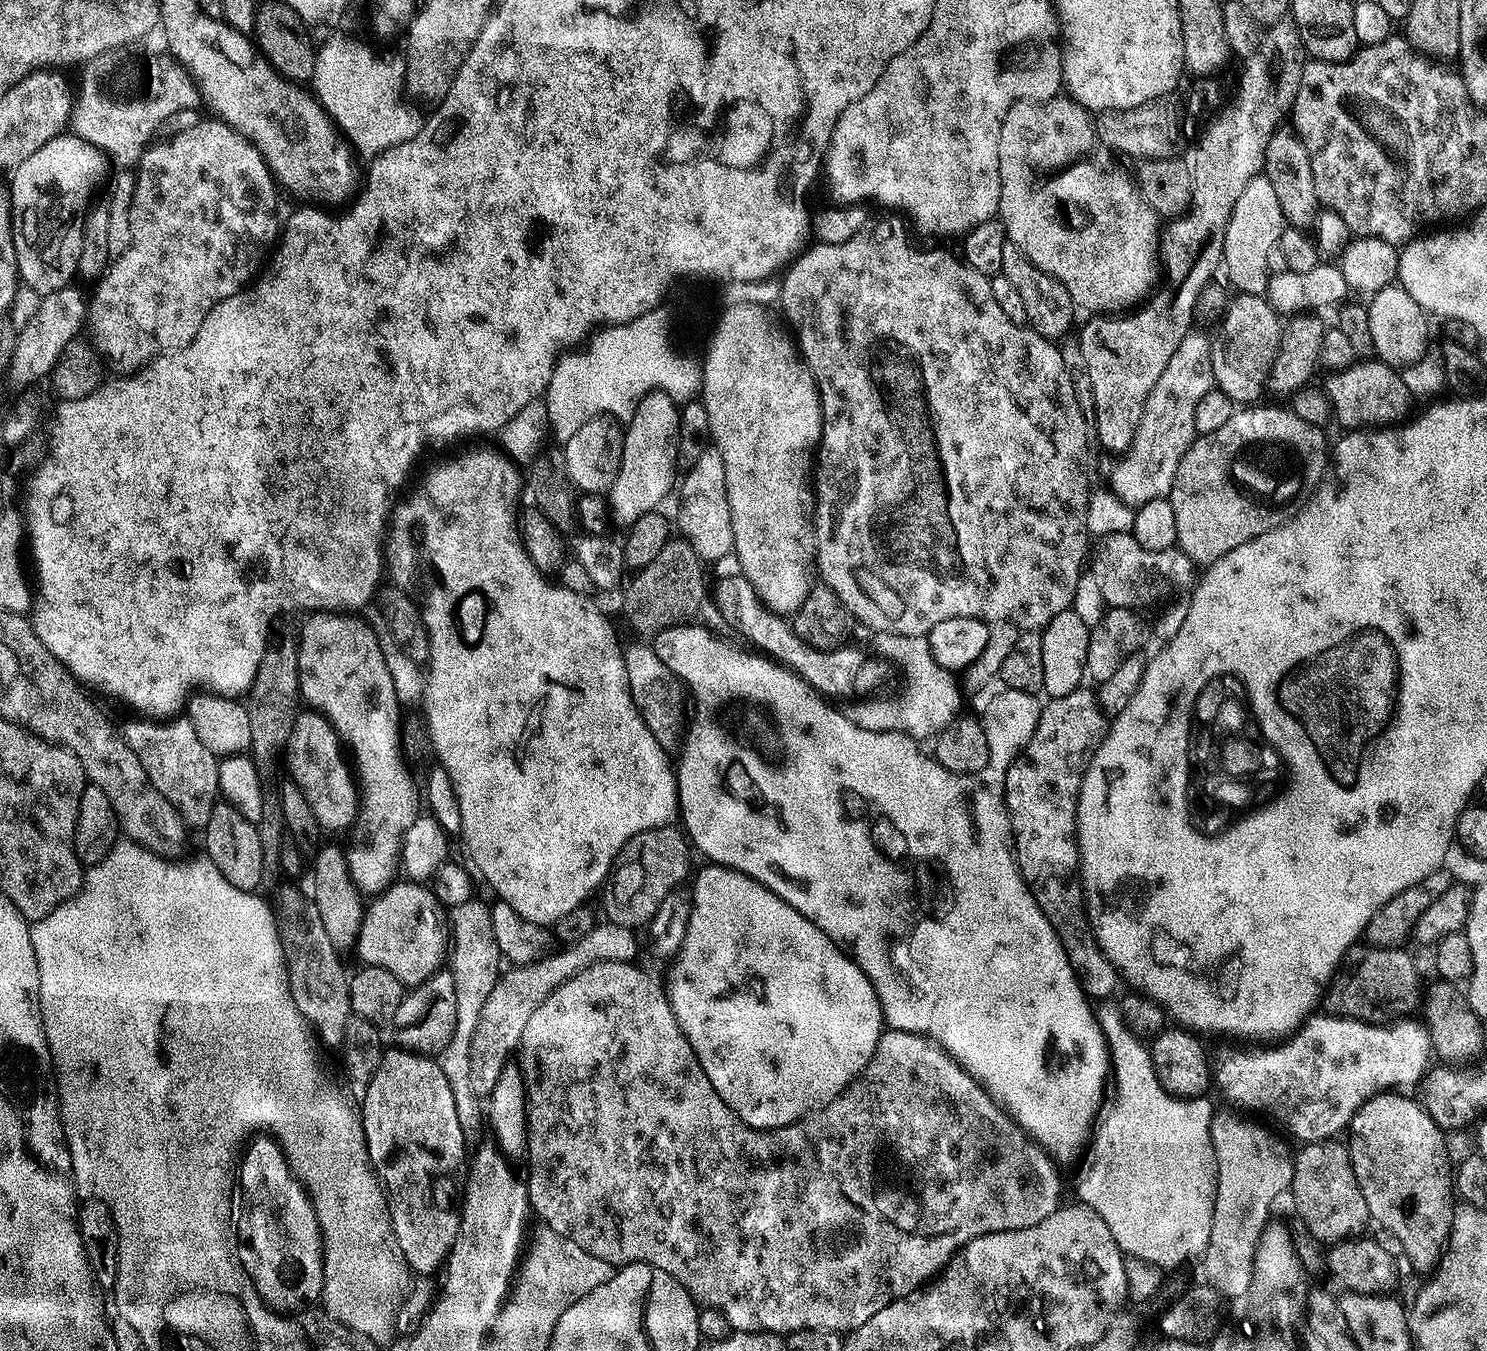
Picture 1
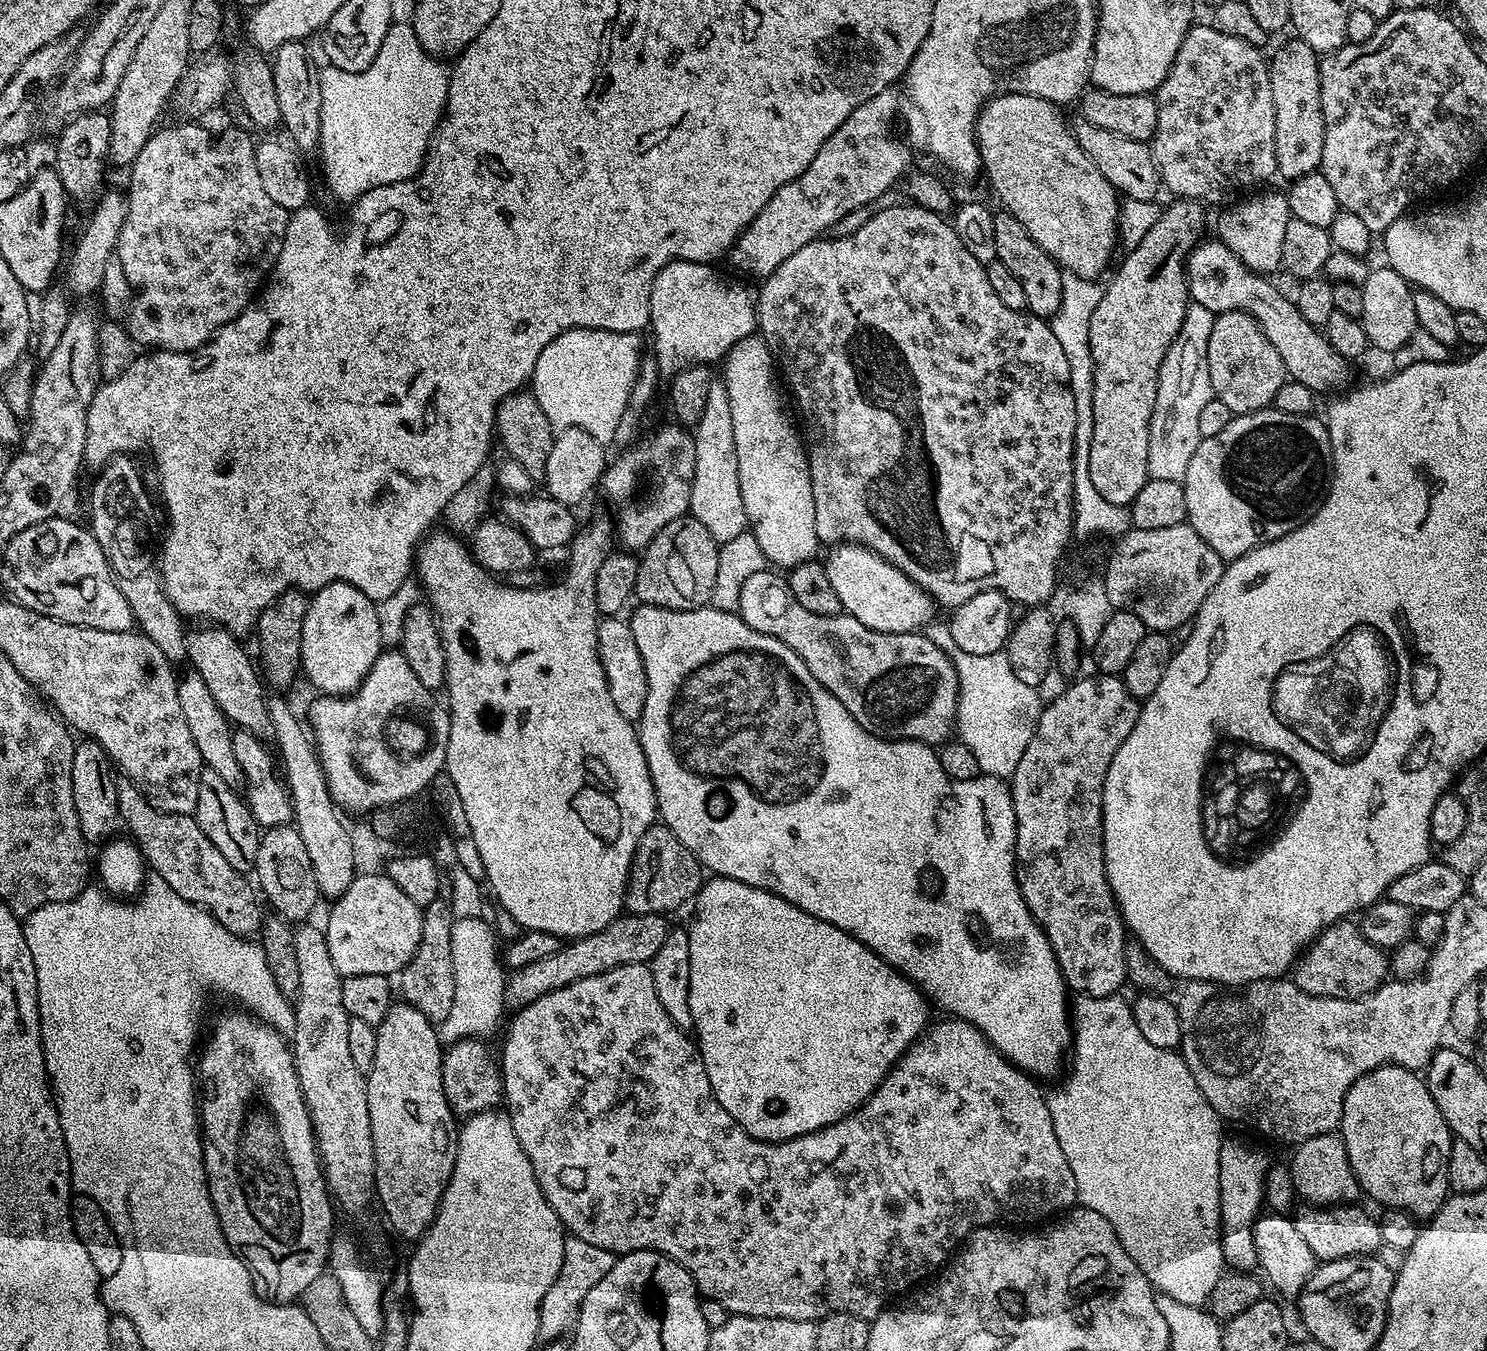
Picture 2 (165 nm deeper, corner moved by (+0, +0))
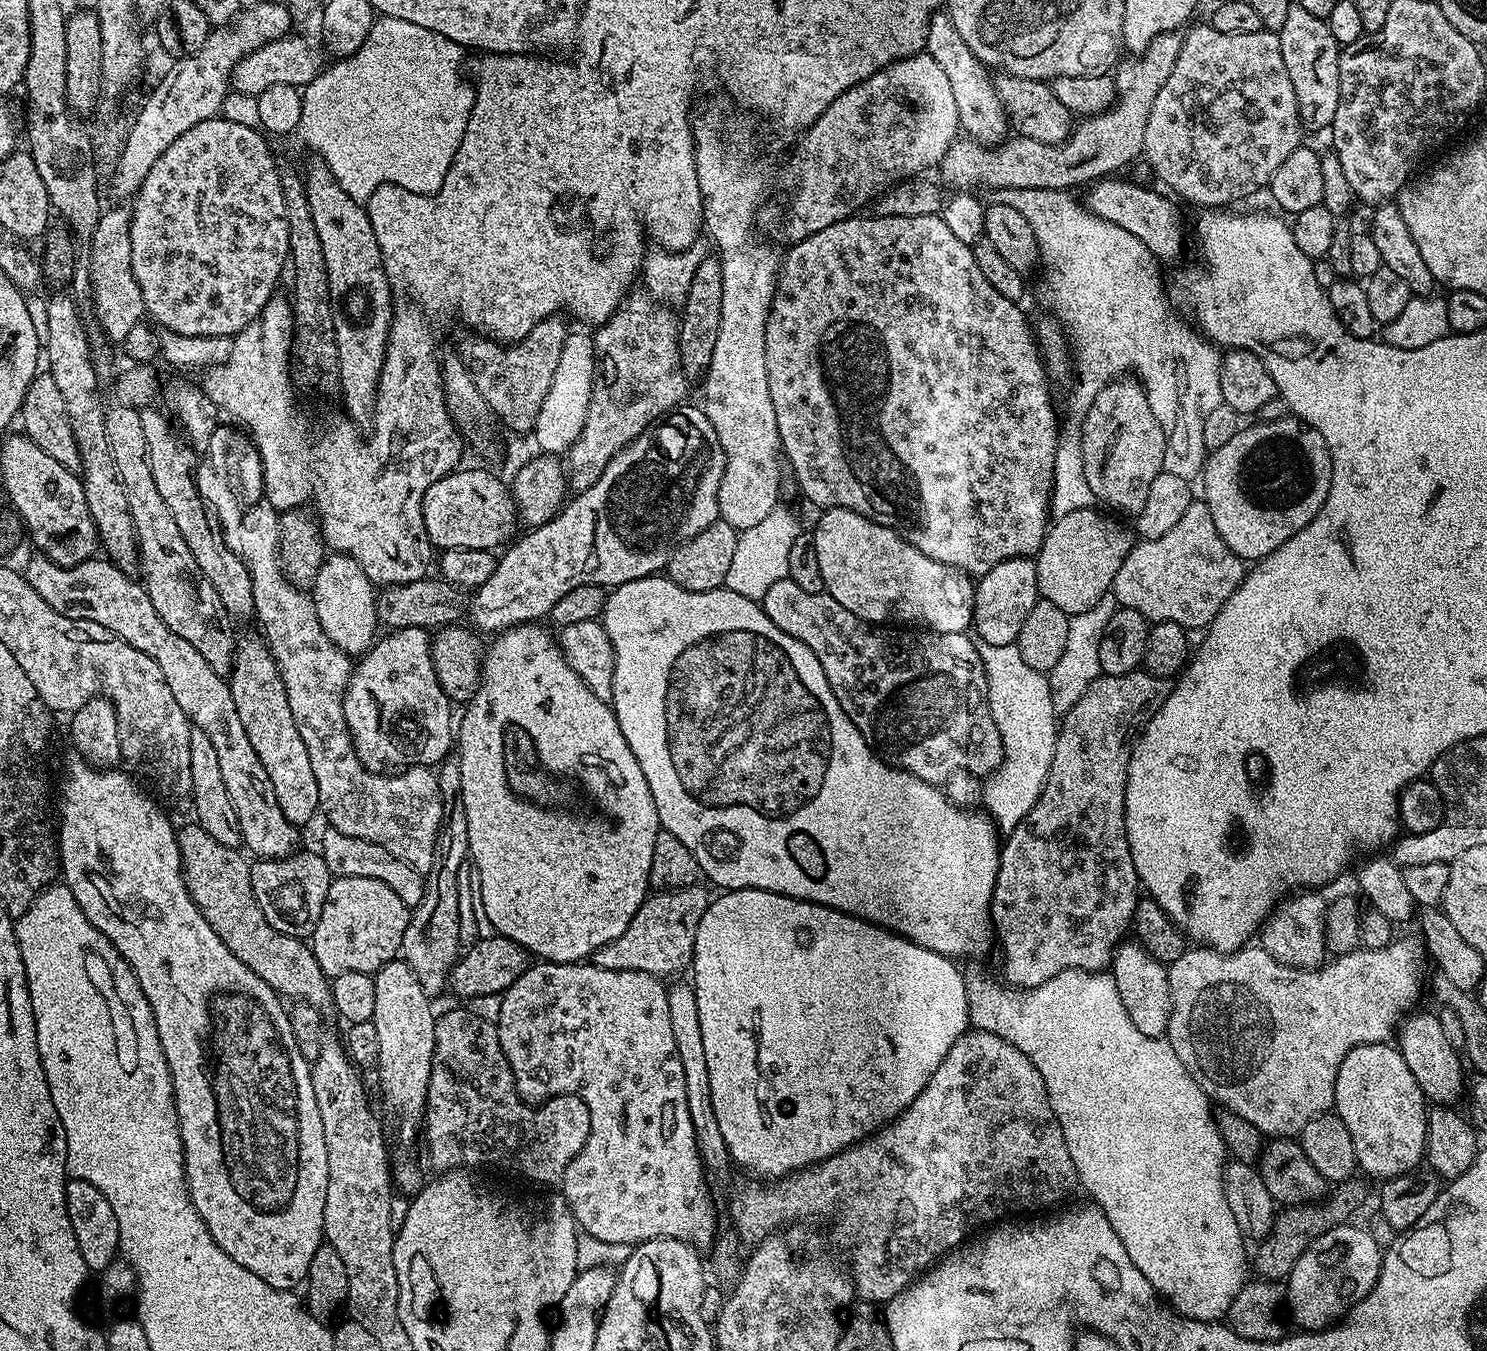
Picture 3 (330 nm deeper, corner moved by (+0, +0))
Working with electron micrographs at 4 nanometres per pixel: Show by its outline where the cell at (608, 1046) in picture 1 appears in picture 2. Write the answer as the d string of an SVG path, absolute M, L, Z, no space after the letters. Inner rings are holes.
M648 964L618 966L614 970L606 970L606 974L594 974L590 978L582 978L578 982L570 982L558 990L542 994L542 998L530 1002L526 1007L519 1009L513 1016L516 1017L509 1022L508 1033L504 1036L504 1053L499 1053L498 1056L500 1075L504 1078L504 1094L502 1100L505 1105L508 1103L506 1105L506 1111L510 1118L510 1126L514 1130L514 1138L518 1138L518 1146L522 1146L522 1150L526 1150L526 1158L530 1158L530 1166L534 1166L534 1178L538 1178L538 1186L542 1190L546 1202L550 1202L554 1214L558 1214L558 1218L571 1235L577 1236L585 1242L590 1242L593 1246L600 1246L603 1250L612 1251L615 1254L623 1254L625 1252L661 1252L663 1256L669 1256L671 1260L678 1262L678 1266L682 1266L687 1270L690 1278L694 1278L697 1293L705 1301L712 1300L711 1303L713 1305L721 1304L722 1306L726 1306L728 1313L733 1316L794 1318L795 1320L819 1322L824 1317L835 1312L845 1312L846 1314L854 1314L858 1318L871 1322L875 1320L879 1312L884 1311L889 1301L899 1297L901 1294L907 1293L909 1289L916 1286L911 1286L911 1284L918 1283L923 1276L929 1275L928 1277L931 1277L967 1241L968 1237L977 1228L996 1226L1001 1222L1007 1222L1012 1226L1032 1226L1037 1222L1047 1221L1049 1218L1071 1209L1078 1200L1076 1183L1074 1182L1074 1170L1070 1170L1070 1162L1066 1162L1066 1154L1062 1154L1062 1146L1058 1146L1058 1134L1054 1134L1054 1122L1048 1109L1048 1098L1045 1089L1040 1089L1036 1085L1039 1083L1033 1077L1006 1059L985 1038L983 1032L979 1032L970 1022L959 1018L944 1018L941 1024L933 1023L927 1029L926 1034L921 1036L920 1039L915 1040L908 1048L908 1051L904 1053L904 1057L888 1071L883 1082L872 1092L871 1098L862 1107L855 1108L849 1116L817 1132L802 1134L798 1138L773 1142L770 1140L755 1140L750 1134L746 1134L746 1130L742 1130L742 1126L738 1126L738 1122L734 1122L734 1118L730 1118L730 1114L726 1114L726 1110L722 1110L718 1098L714 1098L714 1094L712 1093L710 1078L706 1078L706 1066L702 1062L700 1049L695 1039L685 1029L678 1027L674 1022L670 1022L670 1014L666 1014L666 1010L662 1010L662 1002L658 1002L658 993L654 990L652 970Z

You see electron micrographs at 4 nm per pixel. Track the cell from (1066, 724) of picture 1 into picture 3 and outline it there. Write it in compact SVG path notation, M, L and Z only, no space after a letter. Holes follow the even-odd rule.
M1137 670L1121 676L1101 674L1093 680L1091 686L1086 690L1086 694L1082 694L1082 698L1078 698L1078 702L1074 702L1071 710L1063 713L1056 734L1054 758L1050 762L1050 770L1042 794L1038 798L1038 802L1032 806L1030 814L1026 814L1026 818L1022 822L1018 822L1018 826L1014 826L1012 832L1007 833L1000 849L1000 869L996 875L996 885L992 891L990 915L994 936L998 941L998 948L1000 944L1001 950L1004 951L1005 978L1003 977L1003 979L1009 985L1023 990L1034 986L1042 986L1042 982L1046 982L1046 978L1054 978L1054 974L1062 974L1062 970L1077 968L1087 972L1102 972L1111 965L1118 945L1125 939L1124 931L1126 933L1129 931L1138 899L1136 888L1138 892L1141 887L1140 878L1136 874L1132 851L1130 850L1128 831L1126 830L1126 814L1124 813L1124 799L1126 798L1126 786L1128 785L1128 763L1132 760L1132 750L1138 733L1151 720L1152 715L1159 710L1162 702L1166 702L1166 698L1172 693L1173 687L1174 684L1171 679L1155 676L1147 670Z

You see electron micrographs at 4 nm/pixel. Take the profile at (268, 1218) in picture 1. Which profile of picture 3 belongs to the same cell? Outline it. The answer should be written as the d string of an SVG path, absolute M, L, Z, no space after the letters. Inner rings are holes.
M87 762L79 763L69 766L60 804L58 800L58 847L62 883L70 890L70 894L74 894L74 902L78 902L82 914L86 914L92 925L116 947L118 954L122 954L124 961L132 967L142 986L142 994L146 994L150 1002L150 1010L154 1014L158 1030L158 1042L162 1042L162 1054L166 1054L172 1090L176 1093L180 1141L184 1147L184 1183L188 1186L188 1196L192 1199L194 1210L198 1210L202 1222L206 1222L214 1242L218 1242L218 1246L222 1246L222 1250L226 1250L226 1254L230 1254L230 1258L234 1258L238 1266L246 1266L250 1274L258 1274L258 1278L262 1278L262 1282L272 1288L299 1289L299 1284L301 1287L307 1281L310 1258L314 1258L314 1250L318 1250L324 1240L328 1163L326 1134L322 1134L322 1114L318 1114L318 1102L314 1098L310 1061L298 1054L298 1042L294 1042L294 1034L290 1030L285 1001L273 988L266 986L266 982L262 982L262 978L258 978L258 974L254 974L254 970L250 970L246 962L238 962L238 958L230 954L226 942L222 942L222 938L214 934L214 926L206 922L202 910L198 910L194 898L190 898L184 885L180 847L176 841L178 832L175 827L172 829L167 814L163 812L165 809L127 771L105 770L94 768Z

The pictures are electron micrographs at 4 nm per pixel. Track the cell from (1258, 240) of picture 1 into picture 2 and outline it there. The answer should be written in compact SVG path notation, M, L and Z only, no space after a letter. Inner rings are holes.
M1264 192L1246 199L1223 212L1218 220L1217 237L1253 272L1272 274L1281 267L1283 235L1291 220L1287 195Z

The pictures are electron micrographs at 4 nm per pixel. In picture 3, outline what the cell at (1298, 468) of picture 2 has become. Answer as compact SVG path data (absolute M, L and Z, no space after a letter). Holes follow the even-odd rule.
M1299 419L1252 422L1249 428L1248 425L1241 427L1226 446L1218 446L1207 453L1203 480L1202 499L1208 505L1210 518L1214 518L1214 526L1218 526L1218 534L1222 534L1222 542L1226 542L1241 560L1259 562L1316 517L1326 502L1326 494L1330 494L1332 459L1322 434Z

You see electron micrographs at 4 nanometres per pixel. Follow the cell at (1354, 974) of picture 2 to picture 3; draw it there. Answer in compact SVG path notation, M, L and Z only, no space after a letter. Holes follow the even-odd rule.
M1300 890L1277 903L1258 933L1259 947L1264 948L1270 958L1291 968L1318 968L1325 963L1328 952L1326 921L1330 900L1322 893L1320 890Z

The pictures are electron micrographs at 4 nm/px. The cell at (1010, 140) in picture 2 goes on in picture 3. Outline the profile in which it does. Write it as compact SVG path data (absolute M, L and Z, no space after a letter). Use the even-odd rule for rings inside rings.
M937 10L932 13L928 29L926 30L926 42L924 52L934 58L938 65L942 66L943 73L947 75L951 83L951 90L955 97L955 105L958 106L958 118L960 128L967 133L971 139L980 144L995 146L1009 135L1010 125L1004 107L996 93L996 85L990 79L989 69L981 64L970 46L958 34L954 22L950 22L947 11Z

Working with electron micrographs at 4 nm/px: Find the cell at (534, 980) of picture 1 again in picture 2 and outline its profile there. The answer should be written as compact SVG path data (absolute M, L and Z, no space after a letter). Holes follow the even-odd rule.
M621 914L614 922L610 922L610 926L565 943L558 950L558 954L550 954L550 958L542 958L539 962L533 962L531 966L515 969L507 977L508 985L504 991L507 1007L519 1010L542 998L542 994L558 990L570 982L590 978L594 974L606 974L606 970L614 970L618 966L648 964L654 958L654 954L658 954L662 942L666 942L666 934L670 927L669 921L666 921L664 916L658 914Z

